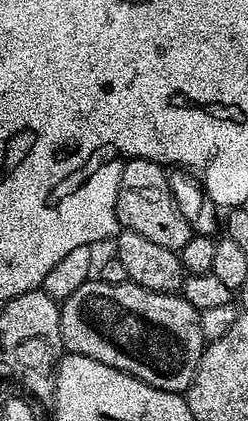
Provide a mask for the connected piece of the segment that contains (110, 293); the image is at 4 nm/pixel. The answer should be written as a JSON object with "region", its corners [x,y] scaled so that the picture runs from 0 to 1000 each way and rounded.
{"region":[[[367,663],[339,672],[339,682],[319,682],[306,691],[290,691],[290,701],[274,701],[274,710],[246,717],[242,732],[250,736],[250,746],[242,748],[242,781],[250,786],[250,815],[266,838],[302,838],[306,843],[339,843],[355,853],[387,853],[435,872],[480,876],[488,886],[512,886],[520,895],[565,900],[585,914],[609,914],[681,933],[746,936],[750,926],[762,924],[774,900],[798,879],[815,834],[831,827],[839,812],[823,786],[806,777],[806,758],[815,755],[806,736],[774,729],[774,720],[758,720],[746,705],[718,696],[597,691],[597,682],[565,682],[544,667],[520,663],[500,672],[419,672],[403,663]]]}

